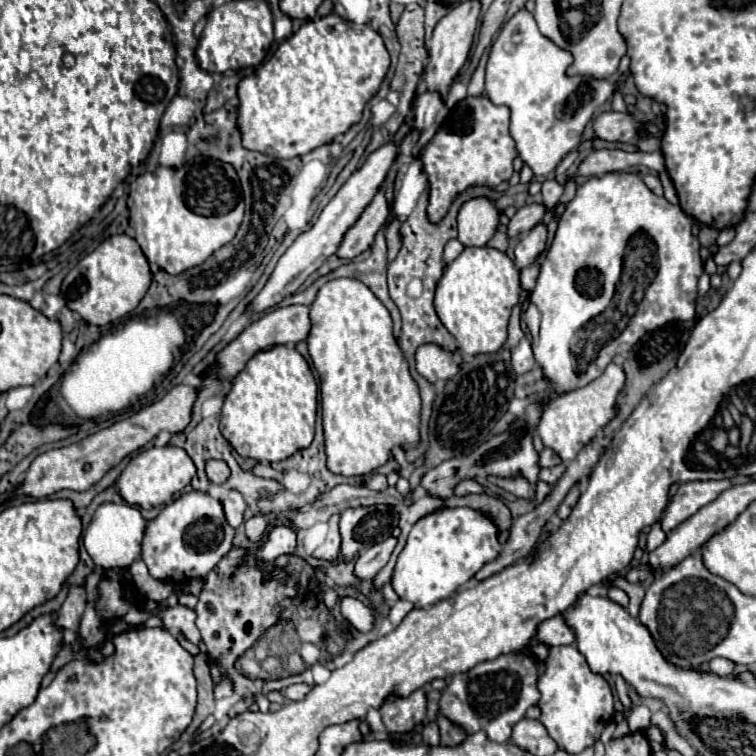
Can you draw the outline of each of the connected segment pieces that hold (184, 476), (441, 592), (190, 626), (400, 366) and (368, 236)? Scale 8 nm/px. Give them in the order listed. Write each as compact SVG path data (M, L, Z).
M172 445L150 447L150 449L142 449L138 455L134 455L130 459L130 463L122 469L122 473L116 481L116 489L120 491L122 499L128 505L152 509L152 507L172 501L174 493L182 491L192 481L194 473L196 473L196 467L184 449L172 447Z
M444 507L414 523L404 549L396 559L392 587L400 599L422 609L450 597L458 587L468 583L486 561L496 559L500 551L498 527L490 515L472 507Z
M176 605L172 609L162 609L158 613L160 613L160 617L162 617L166 627L178 627L184 633L184 637L188 641L192 641L194 645L202 643L200 631L196 627L196 613L194 613L194 609L190 609L186 605Z
M334 279L320 287L310 305L312 331L308 335L308 351L320 377L322 425L326 467L336 475L366 475L392 457L394 445L414 447L420 439L420 393L410 377L408 363L392 335L392 319L382 301L356 279Z
M384 189L376 193L376 197L370 201L370 205L364 209L364 213L358 217L358 221L346 231L346 237L338 245L336 257L342 259L354 259L362 251L370 249L374 235L382 229L388 217L388 205L384 197Z

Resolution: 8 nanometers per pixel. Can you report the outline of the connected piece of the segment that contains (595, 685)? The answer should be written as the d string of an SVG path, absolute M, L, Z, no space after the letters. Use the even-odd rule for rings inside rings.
M574 645L550 647L550 653L544 661L546 669L538 675L538 691L540 691L540 717L538 721L546 727L548 735L556 741L558 749L566 751L568 755L580 753L586 747L592 747L598 739L606 723L614 719L614 699L608 681L592 673L578 653Z

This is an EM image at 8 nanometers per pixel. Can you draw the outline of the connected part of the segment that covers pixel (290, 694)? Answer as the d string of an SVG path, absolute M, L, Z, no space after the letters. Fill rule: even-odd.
M302 683L302 685L290 685L290 687L282 689L282 695L284 695L284 699L288 699L288 701L300 701L308 691L310 691L310 687Z

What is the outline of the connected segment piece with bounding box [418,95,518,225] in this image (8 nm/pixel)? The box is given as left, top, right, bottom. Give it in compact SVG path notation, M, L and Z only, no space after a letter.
M486 95L478 97L464 97L448 115L446 123L440 125L440 129L432 135L432 139L420 149L418 157L422 161L422 169L428 177L428 207L426 215L430 223L438 225L450 209L450 205L456 201L460 193L464 193L468 187L494 187L502 181L508 181L514 173L512 161L518 157L518 151L514 147L514 139L508 133L508 117L510 109L494 105Z

